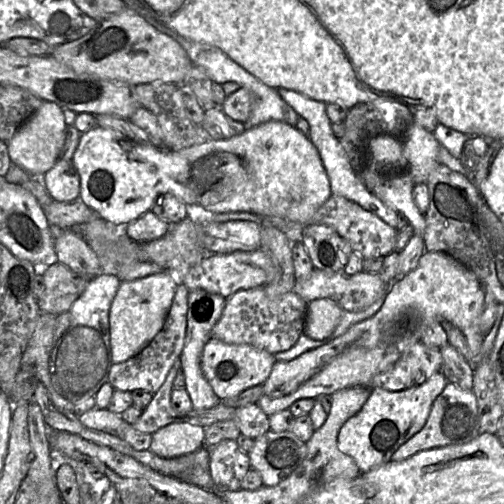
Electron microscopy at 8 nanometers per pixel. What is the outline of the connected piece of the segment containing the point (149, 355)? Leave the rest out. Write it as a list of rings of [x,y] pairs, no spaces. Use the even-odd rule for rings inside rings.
[[[179,284],[164,324],[159,332],[137,355],[125,362],[112,365],[108,382],[115,390],[132,392],[135,389],[144,389],[154,395],[161,387],[174,362],[180,358],[185,344],[189,292],[190,289],[187,286]]]

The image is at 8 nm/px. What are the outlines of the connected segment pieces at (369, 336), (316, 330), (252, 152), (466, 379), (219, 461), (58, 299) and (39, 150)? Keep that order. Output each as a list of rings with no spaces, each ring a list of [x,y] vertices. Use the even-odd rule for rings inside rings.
[[[425,251],[418,266],[390,286],[384,304],[375,315],[354,324],[331,342],[304,352],[290,361],[276,360],[268,379],[262,384],[263,393],[256,404],[271,416],[281,410],[289,409],[301,398],[315,399],[322,394],[332,395],[347,387],[367,387],[376,374],[391,368],[408,348],[420,342],[427,328],[436,322],[448,321],[458,327],[465,336],[471,353],[477,356],[484,341],[479,328],[484,306],[485,290],[473,271],[444,252]]]
[[[320,298],[308,304],[304,333],[314,340],[328,337],[339,323],[344,310],[333,300]]]
[[[267,121],[253,128],[245,130],[243,133],[228,139],[204,139],[201,143],[188,148],[173,151],[165,148],[157,148],[151,143],[137,143],[126,139],[119,133],[115,133],[103,127],[94,127],[82,133],[77,149],[75,150],[72,162],[80,176],[80,195],[83,202],[96,211],[99,217],[114,224],[128,224],[144,213],[151,210],[155,200],[160,195],[173,194],[185,204],[197,204],[206,210],[214,213],[228,212],[248,212],[261,217],[279,217],[295,223],[310,223],[315,212],[332,195],[328,175],[322,163],[320,154],[311,140],[302,134],[295,126],[280,121]]]
[[[450,344],[440,348],[440,352],[443,358],[441,371],[448,381],[461,389],[472,390],[475,367]]]
[[[223,440],[208,449],[214,491],[240,490],[246,473],[251,469],[248,454],[241,450],[236,440]]]
[[[61,262],[49,266],[42,275],[44,291],[38,299],[38,306],[41,311],[52,314],[68,312],[91,280]]]
[[[43,101],[7,142],[12,163],[24,169],[31,176],[42,177],[56,163],[65,142],[66,129],[63,109],[54,102]]]

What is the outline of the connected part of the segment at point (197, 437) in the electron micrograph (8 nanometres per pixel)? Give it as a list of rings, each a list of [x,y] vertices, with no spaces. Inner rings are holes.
[[[178,422],[152,434],[150,451],[162,458],[175,458],[192,453],[204,445],[204,427]]]

